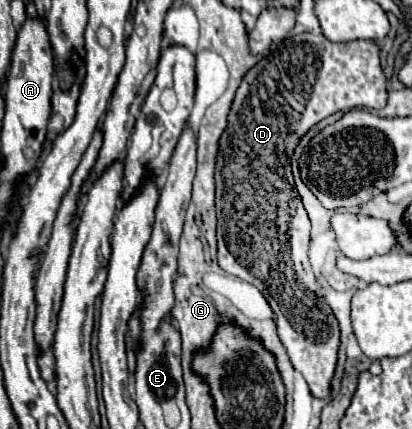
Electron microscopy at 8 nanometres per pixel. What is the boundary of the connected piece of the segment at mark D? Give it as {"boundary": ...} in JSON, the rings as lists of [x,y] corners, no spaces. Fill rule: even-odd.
{"boundary":[[[305,32],[285,38],[245,74],[229,112],[229,126],[221,136],[215,170],[219,266],[227,274],[237,276],[263,292],[277,314],[277,332],[293,366],[303,374],[309,390],[317,398],[329,396],[329,382],[335,372],[339,350],[339,324],[319,294],[315,274],[307,260],[311,224],[301,204],[301,196],[293,186],[289,158],[297,146],[297,138],[301,138],[319,120],[351,108],[379,110],[385,108],[385,104],[385,74],[379,64],[379,48],[371,40],[335,44],[323,38],[323,34]]]}

